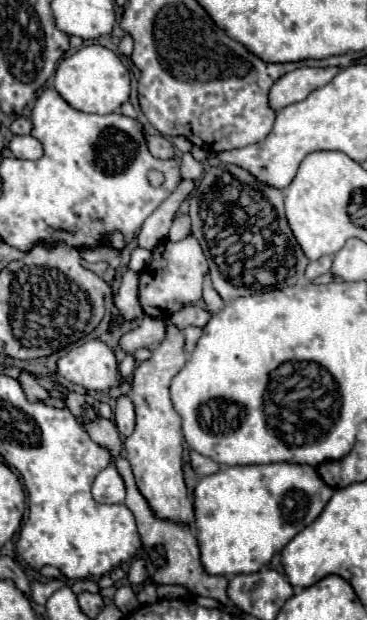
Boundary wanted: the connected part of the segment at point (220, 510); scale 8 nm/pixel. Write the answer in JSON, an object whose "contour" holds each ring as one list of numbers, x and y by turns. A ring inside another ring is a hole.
{"contour":[[275,462,275,464,251,464,229,466,217,474,205,476,195,492,195,534,201,548,201,562,209,574,251,574,271,562,271,558,283,550,283,546,305,526,309,526,325,508,333,488,327,486,313,466]]}

